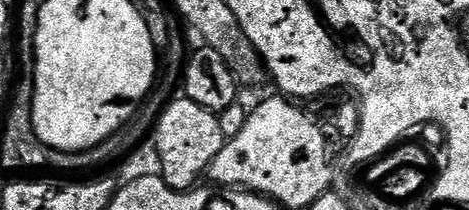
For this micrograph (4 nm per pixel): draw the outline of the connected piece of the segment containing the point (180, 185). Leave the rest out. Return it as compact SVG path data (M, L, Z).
M178 97L158 117L157 159L161 162L159 174L168 187L176 191L187 191L202 182L203 176L227 142L217 117L218 112L208 111L203 105L184 97Z

